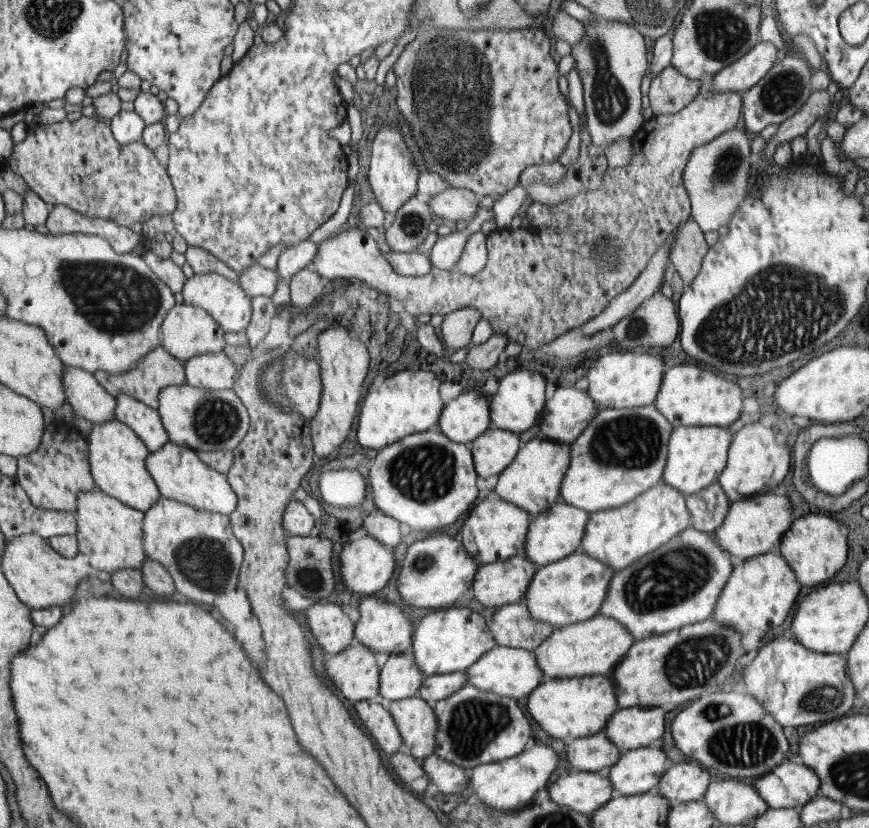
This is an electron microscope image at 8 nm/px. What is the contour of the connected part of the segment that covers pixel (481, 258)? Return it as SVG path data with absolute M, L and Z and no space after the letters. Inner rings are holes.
M482 231L472 233L465 244L464 254L457 262L455 271L470 276L477 275L486 266L488 254L488 236Z

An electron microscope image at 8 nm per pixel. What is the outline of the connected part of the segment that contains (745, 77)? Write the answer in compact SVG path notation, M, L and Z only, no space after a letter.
M769 41L758 43L753 51L749 51L742 59L730 67L713 74L711 91L719 92L746 92L760 79L770 72L770 66L775 66L778 58L778 48Z

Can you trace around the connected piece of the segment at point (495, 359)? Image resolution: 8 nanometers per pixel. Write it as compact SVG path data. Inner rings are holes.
M493 334L484 344L468 347L465 362L476 370L491 370L502 362L500 358L503 358L504 347L508 342L507 336Z

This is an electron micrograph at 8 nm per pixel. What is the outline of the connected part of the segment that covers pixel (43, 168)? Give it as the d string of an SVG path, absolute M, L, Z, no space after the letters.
M97 116L81 117L74 122L65 118L51 125L28 127L25 139L14 145L8 168L51 207L66 205L88 217L114 221L126 228L136 222L143 223L152 216L172 214L177 210L177 196L168 169L158 162L152 149L142 140L122 145L113 135L111 126Z

